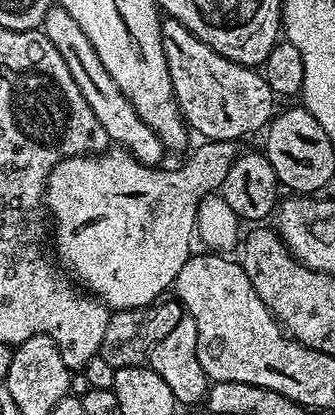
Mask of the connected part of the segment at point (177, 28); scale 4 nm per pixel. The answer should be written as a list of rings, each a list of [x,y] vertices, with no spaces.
[[[165,17],[162,20],[161,42],[177,106],[186,126],[192,132],[194,129],[198,138],[240,142],[248,133],[260,134],[273,120],[275,95],[271,87],[267,87],[264,72],[223,59],[219,51],[195,39],[179,19]]]

